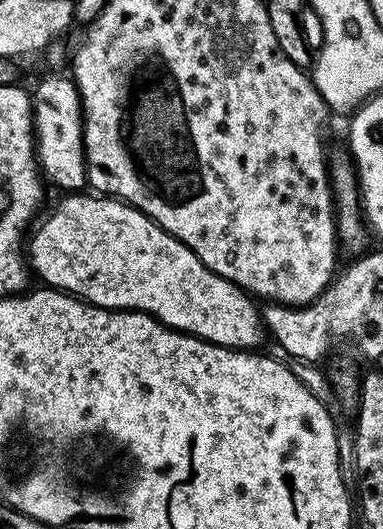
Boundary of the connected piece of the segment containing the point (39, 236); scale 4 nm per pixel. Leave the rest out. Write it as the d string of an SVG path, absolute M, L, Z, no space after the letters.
M85 195L62 196L65 198L45 218L40 218L41 226L28 234L27 264L36 276L38 273L45 280L42 282L48 288L59 289L101 309L148 313L168 328L197 337L200 341L209 341L212 345L246 351L258 348L257 344L261 336L266 336L267 330L262 310L253 306L255 301L250 294L223 279L223 275L208 269L181 240L170 235L135 206L108 195L81 196Z

